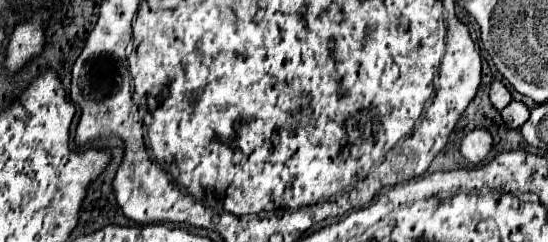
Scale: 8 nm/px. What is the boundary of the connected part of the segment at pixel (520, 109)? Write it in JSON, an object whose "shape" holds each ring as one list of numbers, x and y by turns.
{"shape":[[513,100,509,106,501,110,501,116,507,128,521,128,529,120,529,108,523,102]]}

